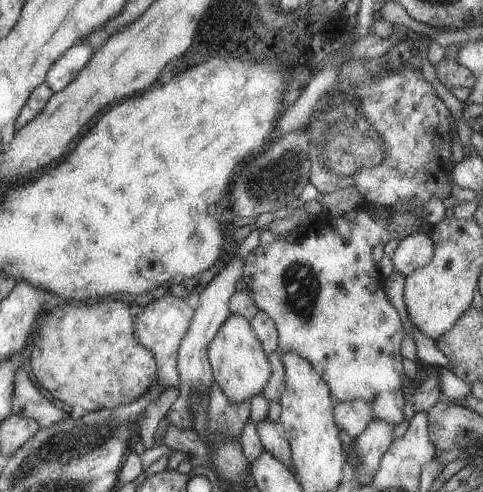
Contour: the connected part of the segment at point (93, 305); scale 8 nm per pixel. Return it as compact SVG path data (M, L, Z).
M98 298L98 300L84 300L84 302L72 302L72 304L66 304L66 306L60 306L60 308L54 308L50 314L44 316L42 320L42 328L38 335L34 335L34 338L38 336L38 340L34 342L36 348L32 350L32 372L44 389L48 389L50 394L54 396L54 399L61 400L65 402L70 407L75 405L80 405L85 411L98 411L104 408L113 408L120 405L126 405L132 403L139 399L140 396L148 393L150 388L154 384L158 383L158 364L155 360L154 354L150 349L146 349L143 345L140 345L136 341L134 330L135 330L135 318L137 315L136 307L131 303L131 301L111 301L103 300Z

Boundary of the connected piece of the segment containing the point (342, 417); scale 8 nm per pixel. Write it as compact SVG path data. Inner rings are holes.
M360 399L336 404L335 420L340 430L346 430L354 440L374 420L372 404Z

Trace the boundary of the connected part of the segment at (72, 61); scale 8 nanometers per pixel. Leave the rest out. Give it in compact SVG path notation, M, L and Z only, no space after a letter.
M83 41L74 44L67 52L64 52L63 56L60 56L59 60L56 60L55 64L52 64L45 84L53 93L62 91L78 77L95 52L96 48Z

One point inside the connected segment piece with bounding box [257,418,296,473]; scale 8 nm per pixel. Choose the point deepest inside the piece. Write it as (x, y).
(272, 434)

